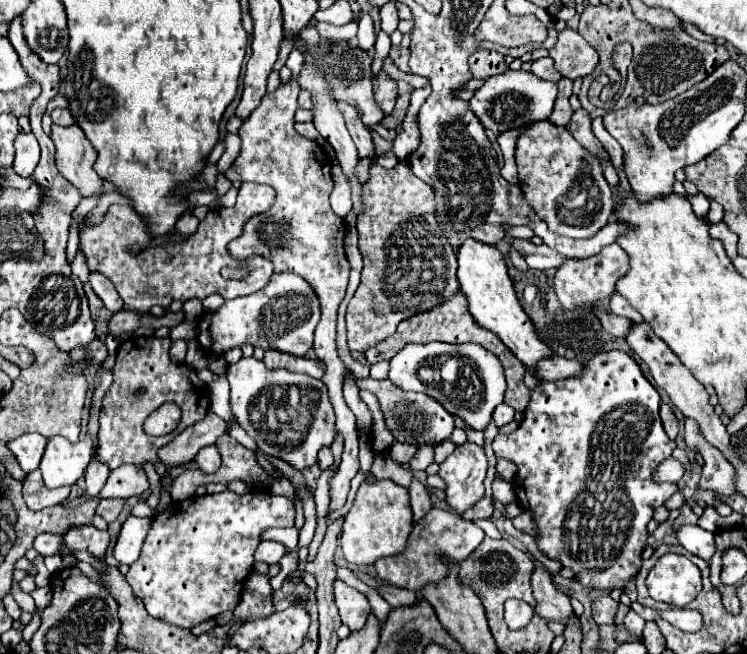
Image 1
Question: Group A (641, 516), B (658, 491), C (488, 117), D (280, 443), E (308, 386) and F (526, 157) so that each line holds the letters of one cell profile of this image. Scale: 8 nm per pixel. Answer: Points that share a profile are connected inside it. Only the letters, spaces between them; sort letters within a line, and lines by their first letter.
A B
C
D E
F

